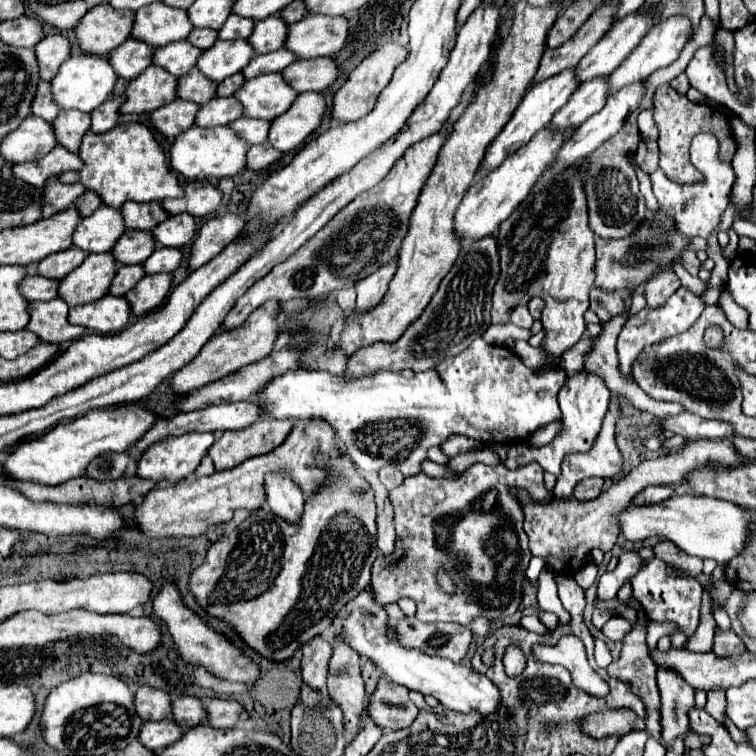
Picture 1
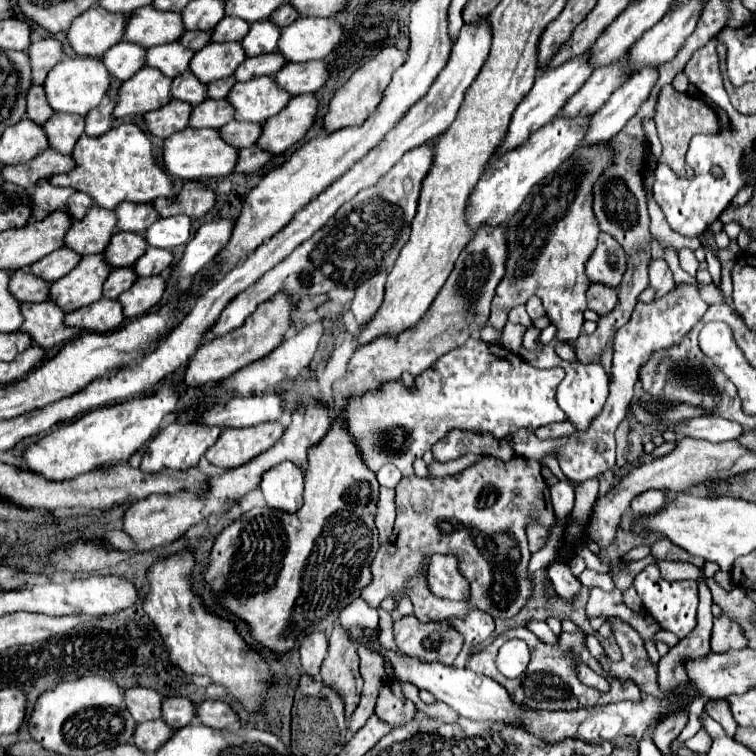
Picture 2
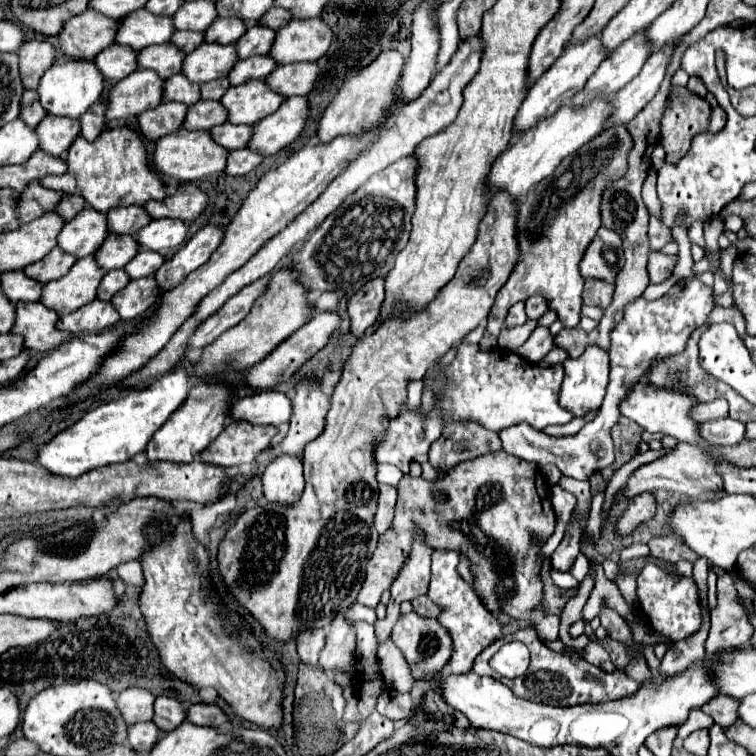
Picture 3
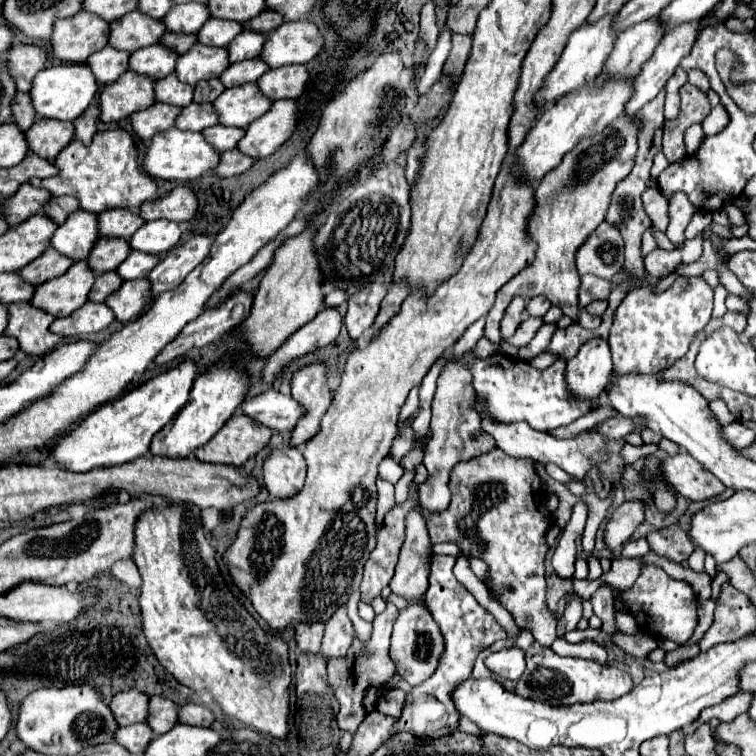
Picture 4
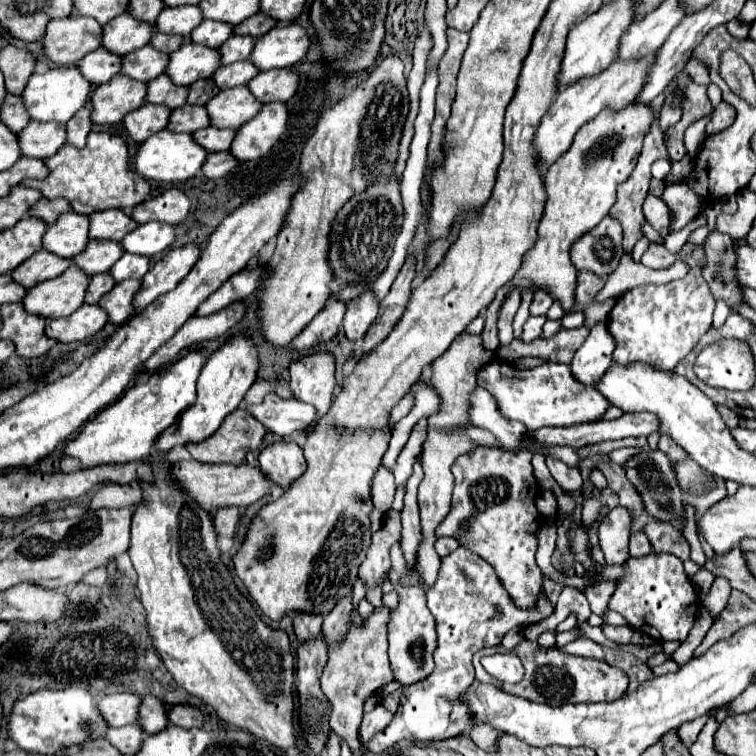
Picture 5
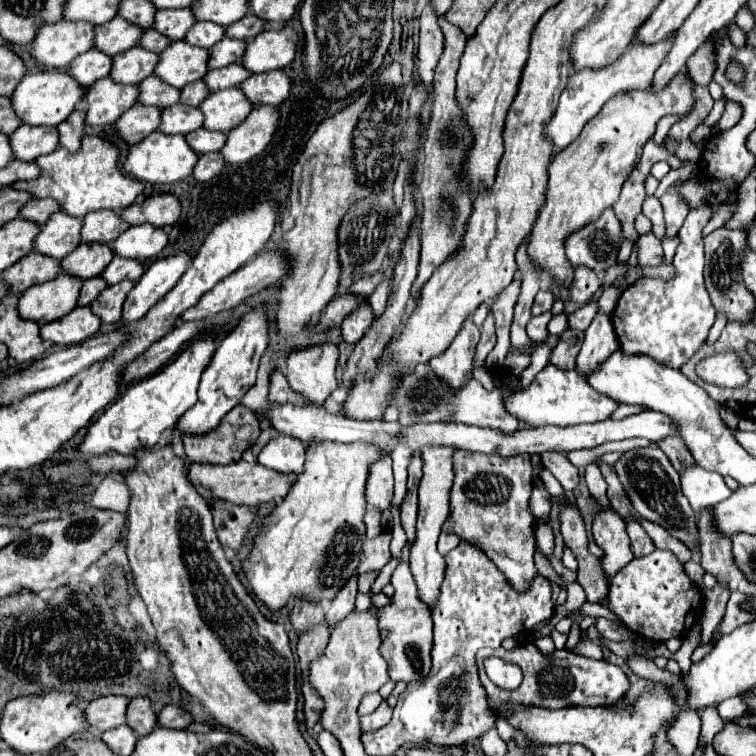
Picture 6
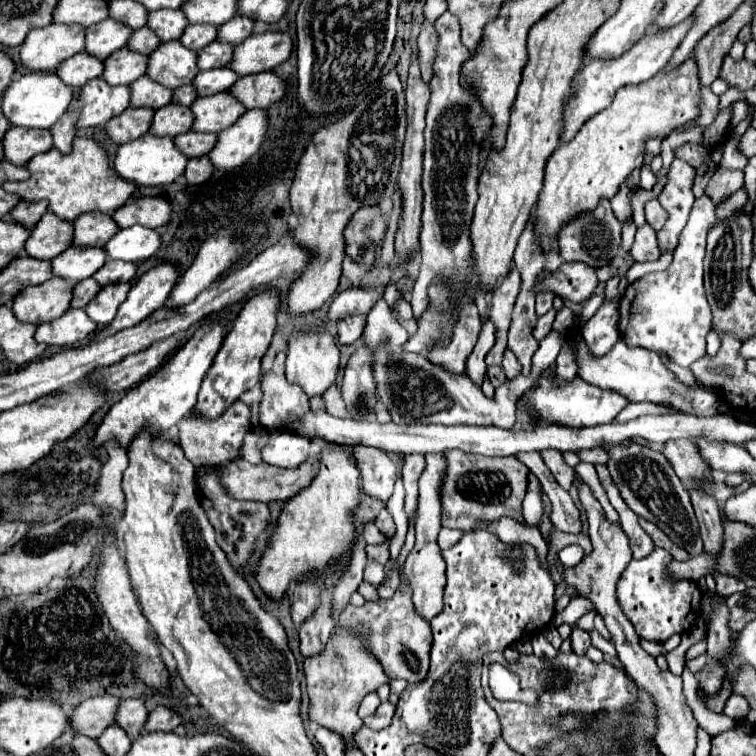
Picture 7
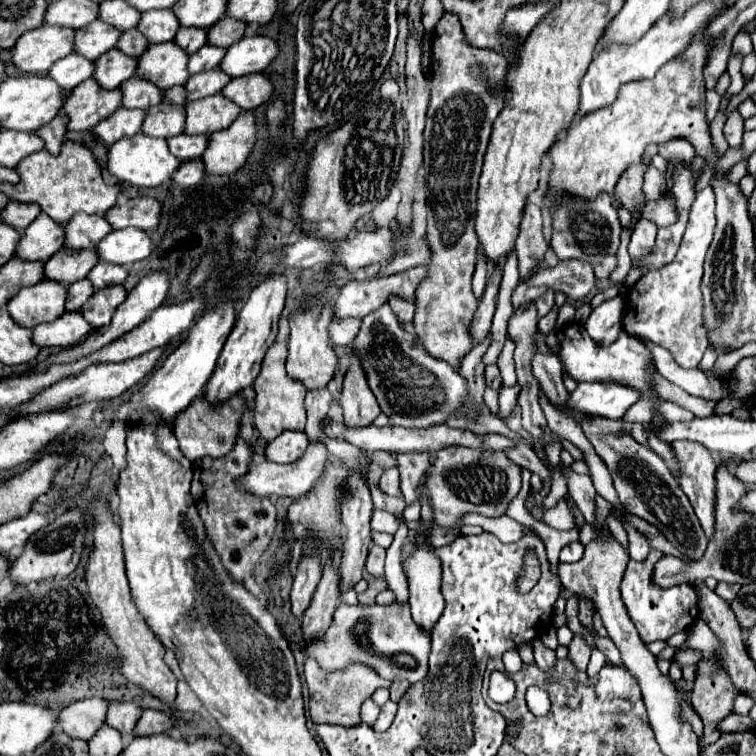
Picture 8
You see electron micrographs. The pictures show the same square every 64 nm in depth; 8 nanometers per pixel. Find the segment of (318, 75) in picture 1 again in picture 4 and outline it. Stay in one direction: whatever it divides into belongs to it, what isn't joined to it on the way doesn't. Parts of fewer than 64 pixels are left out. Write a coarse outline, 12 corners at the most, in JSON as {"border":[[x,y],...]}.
{"border":[[306,66],[268,70],[258,86],[268,98],[298,98],[308,84]]}

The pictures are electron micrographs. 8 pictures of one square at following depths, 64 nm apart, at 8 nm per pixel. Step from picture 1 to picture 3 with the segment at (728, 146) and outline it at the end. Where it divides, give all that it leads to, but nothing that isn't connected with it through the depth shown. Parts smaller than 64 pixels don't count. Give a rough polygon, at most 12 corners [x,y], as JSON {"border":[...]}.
{"border":[[670,88],[660,120],[666,162],[678,164],[708,132],[710,104]]}

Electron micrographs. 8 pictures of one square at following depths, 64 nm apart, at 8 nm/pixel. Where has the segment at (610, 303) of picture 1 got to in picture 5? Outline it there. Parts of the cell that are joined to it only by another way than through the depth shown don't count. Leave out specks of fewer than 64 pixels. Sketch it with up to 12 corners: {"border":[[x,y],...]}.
{"border":[[578,272],[576,306],[584,308],[604,288],[592,272]]}

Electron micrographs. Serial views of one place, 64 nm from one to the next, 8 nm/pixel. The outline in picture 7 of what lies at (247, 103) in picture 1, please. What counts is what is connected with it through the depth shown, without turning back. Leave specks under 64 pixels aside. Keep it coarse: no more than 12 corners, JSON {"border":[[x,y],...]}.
{"border":[[230,92],[198,98],[192,130],[222,132],[246,112]]}

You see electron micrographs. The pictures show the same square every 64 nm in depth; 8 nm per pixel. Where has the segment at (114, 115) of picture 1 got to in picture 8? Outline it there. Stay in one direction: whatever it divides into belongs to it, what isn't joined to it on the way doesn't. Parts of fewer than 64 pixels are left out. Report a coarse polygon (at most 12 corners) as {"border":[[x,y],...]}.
{"border":[[56,116],[38,134],[52,154],[66,142],[68,116]]}

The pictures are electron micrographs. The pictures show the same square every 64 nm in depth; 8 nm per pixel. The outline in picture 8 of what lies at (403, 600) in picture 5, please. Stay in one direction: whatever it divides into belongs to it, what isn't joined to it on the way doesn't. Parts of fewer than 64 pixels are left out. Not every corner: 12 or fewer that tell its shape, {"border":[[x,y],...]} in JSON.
{"border":[[408,602],[340,604],[324,670],[368,662],[390,682],[428,674],[430,634]]}

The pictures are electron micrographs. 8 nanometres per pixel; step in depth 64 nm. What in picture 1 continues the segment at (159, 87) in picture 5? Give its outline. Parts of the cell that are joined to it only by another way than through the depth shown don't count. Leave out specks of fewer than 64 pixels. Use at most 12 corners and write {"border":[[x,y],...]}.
{"border":[[198,68],[180,78],[178,96],[202,106],[216,96],[218,82]]}

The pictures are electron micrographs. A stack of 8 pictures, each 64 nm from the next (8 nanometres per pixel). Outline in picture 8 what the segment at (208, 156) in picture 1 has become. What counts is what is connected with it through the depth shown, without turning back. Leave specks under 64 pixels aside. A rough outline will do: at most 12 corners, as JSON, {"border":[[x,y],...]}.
{"border":[[124,138],[108,152],[120,182],[152,188],[170,182],[182,160],[164,138]]}

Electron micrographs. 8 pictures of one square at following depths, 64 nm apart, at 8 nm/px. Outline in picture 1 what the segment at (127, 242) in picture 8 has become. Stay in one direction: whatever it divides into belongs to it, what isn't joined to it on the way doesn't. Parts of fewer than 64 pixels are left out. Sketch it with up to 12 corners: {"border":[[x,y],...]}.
{"border":[[190,214],[170,216],[154,228],[162,246],[184,246],[196,236]]}

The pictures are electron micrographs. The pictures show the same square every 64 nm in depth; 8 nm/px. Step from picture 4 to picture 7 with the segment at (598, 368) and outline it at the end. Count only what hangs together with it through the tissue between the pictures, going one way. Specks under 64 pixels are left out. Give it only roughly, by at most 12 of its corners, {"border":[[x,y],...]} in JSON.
{"border":[[618,300],[580,330],[592,356],[608,354],[620,340]]}

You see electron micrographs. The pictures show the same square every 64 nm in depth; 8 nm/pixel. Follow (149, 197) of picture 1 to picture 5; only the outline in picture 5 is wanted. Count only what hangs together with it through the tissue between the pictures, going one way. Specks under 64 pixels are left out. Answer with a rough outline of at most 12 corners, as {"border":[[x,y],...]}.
{"border":[[92,132],[24,180],[90,216],[130,210],[150,182],[130,166],[118,134]]}

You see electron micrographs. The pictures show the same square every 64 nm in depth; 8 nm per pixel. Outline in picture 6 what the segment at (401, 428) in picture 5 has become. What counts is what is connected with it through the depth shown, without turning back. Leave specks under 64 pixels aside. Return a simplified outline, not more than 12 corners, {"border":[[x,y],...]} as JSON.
{"border":[[426,366],[408,374],[392,406],[400,426],[464,422],[518,430],[498,390],[478,380],[452,398]]}

